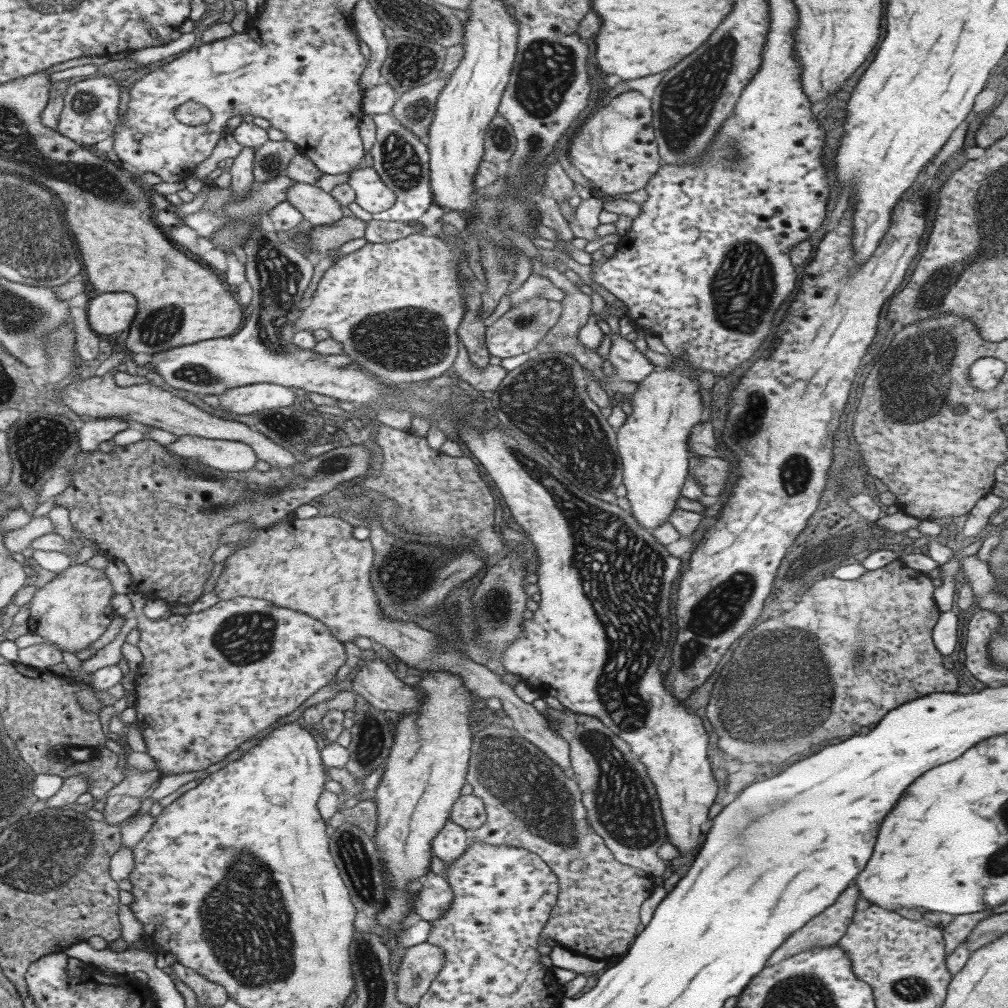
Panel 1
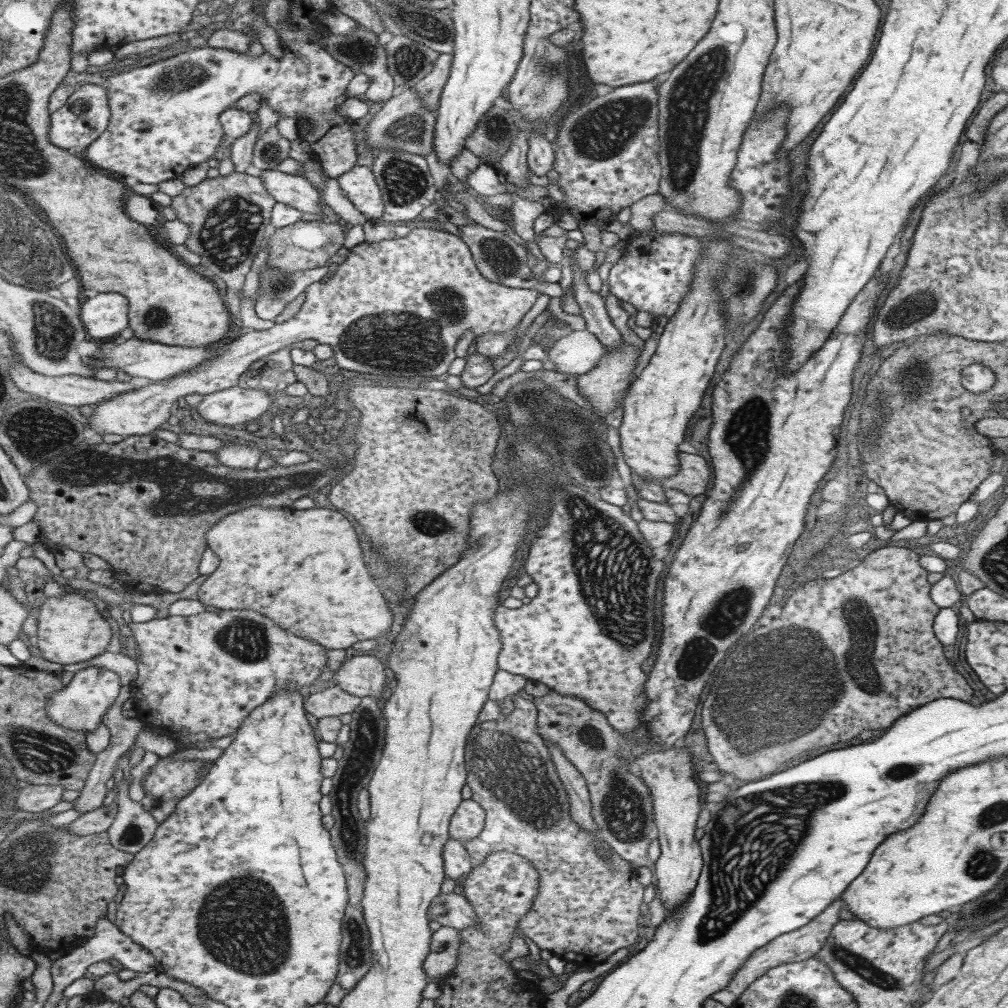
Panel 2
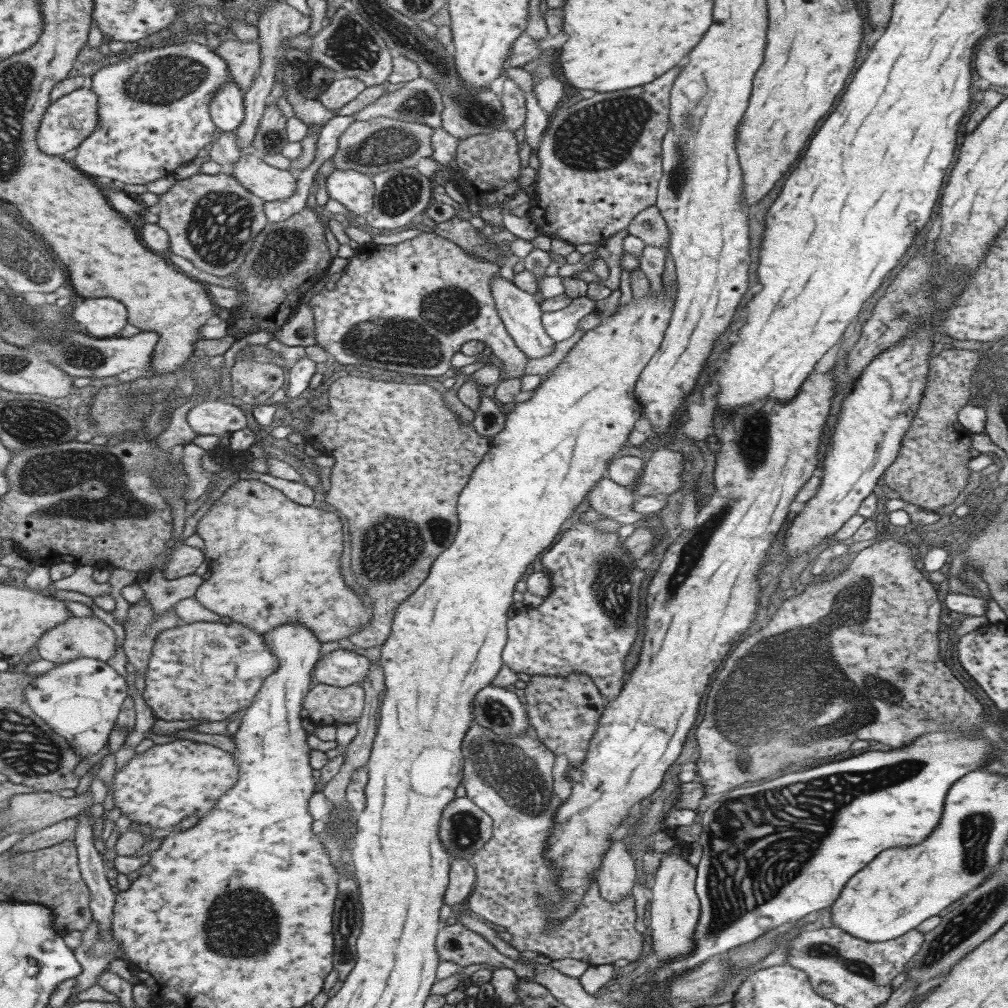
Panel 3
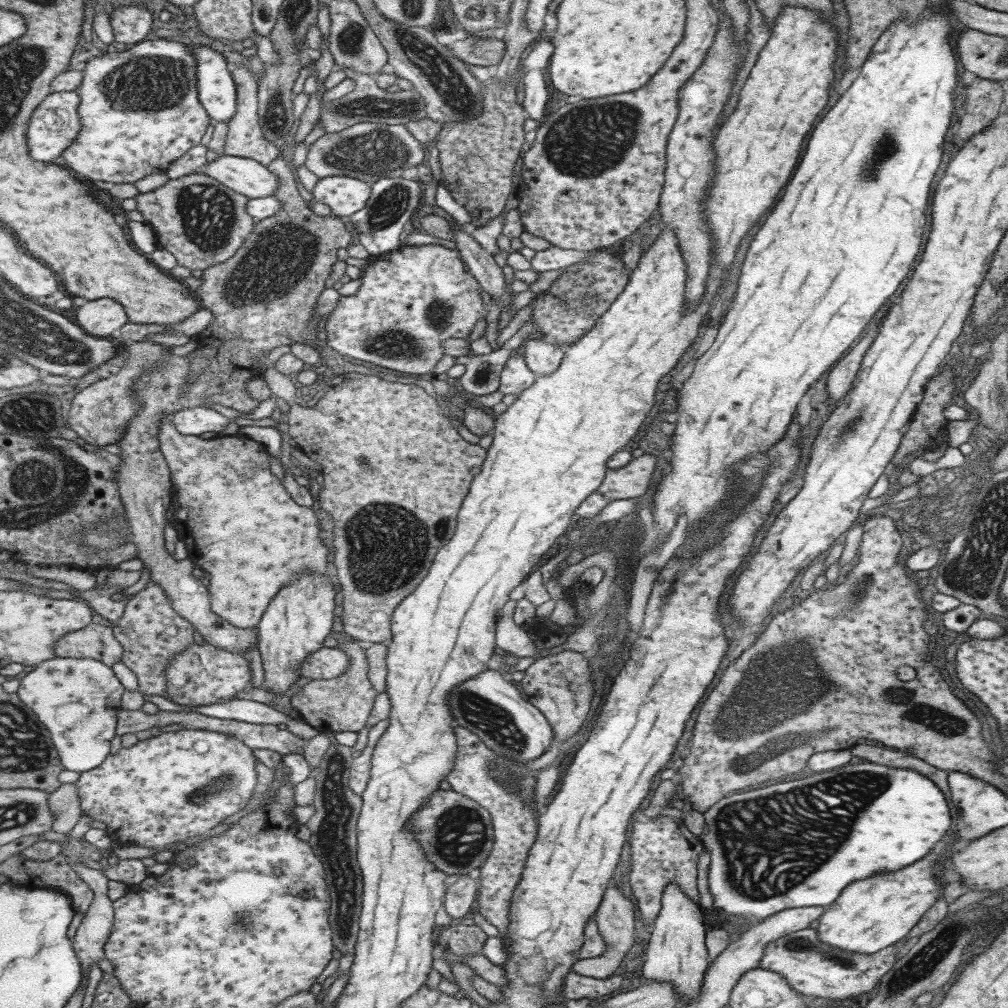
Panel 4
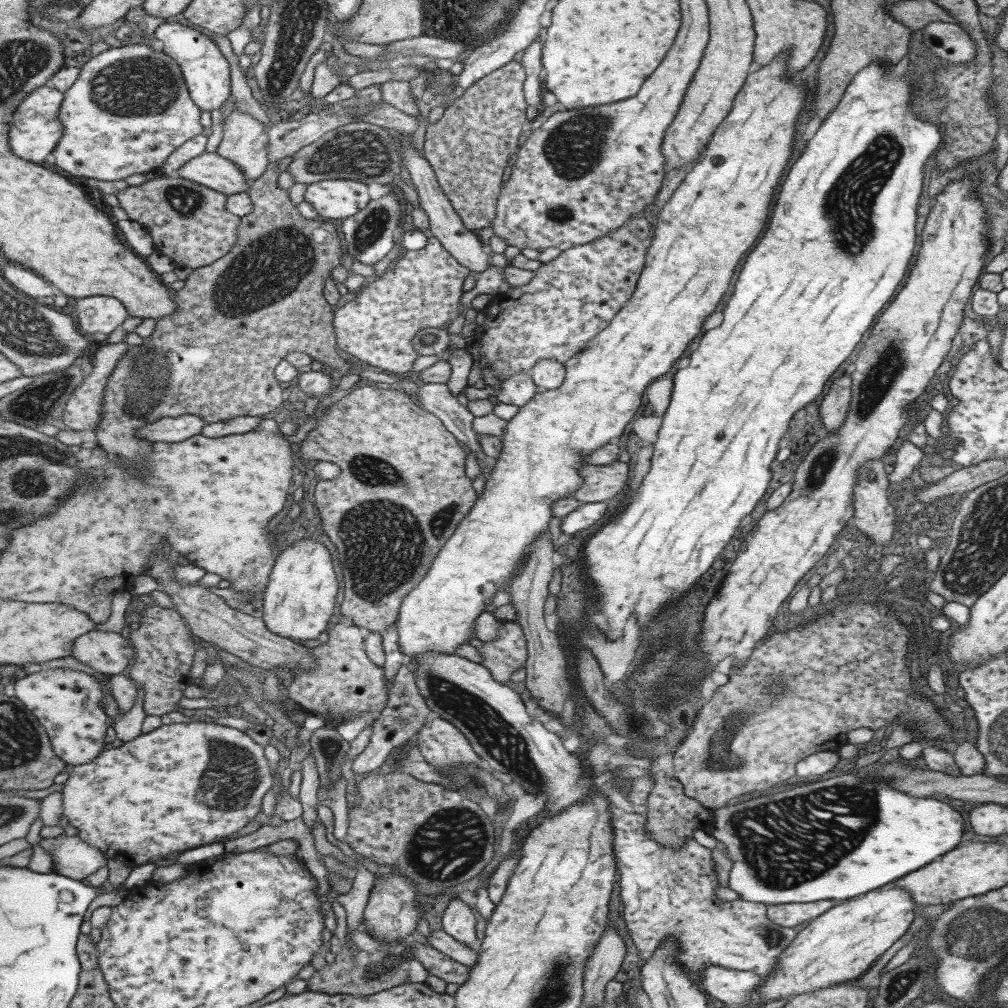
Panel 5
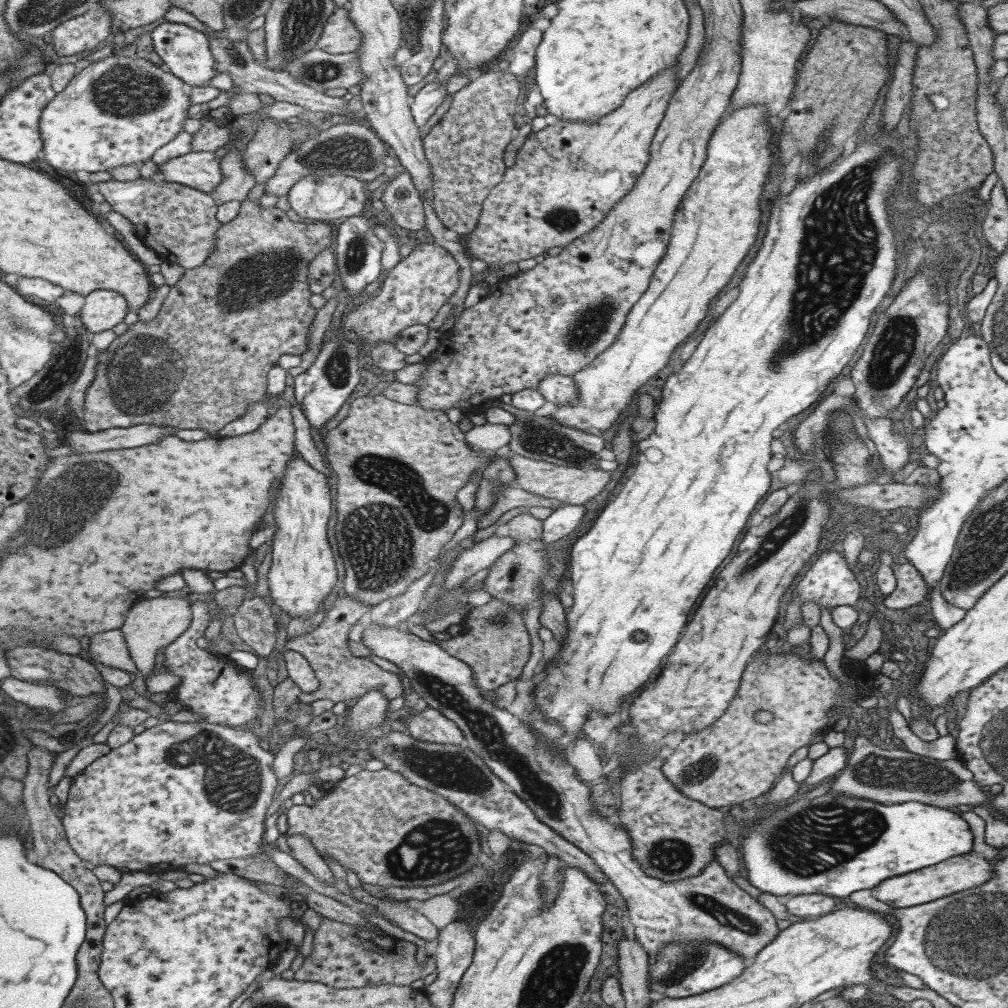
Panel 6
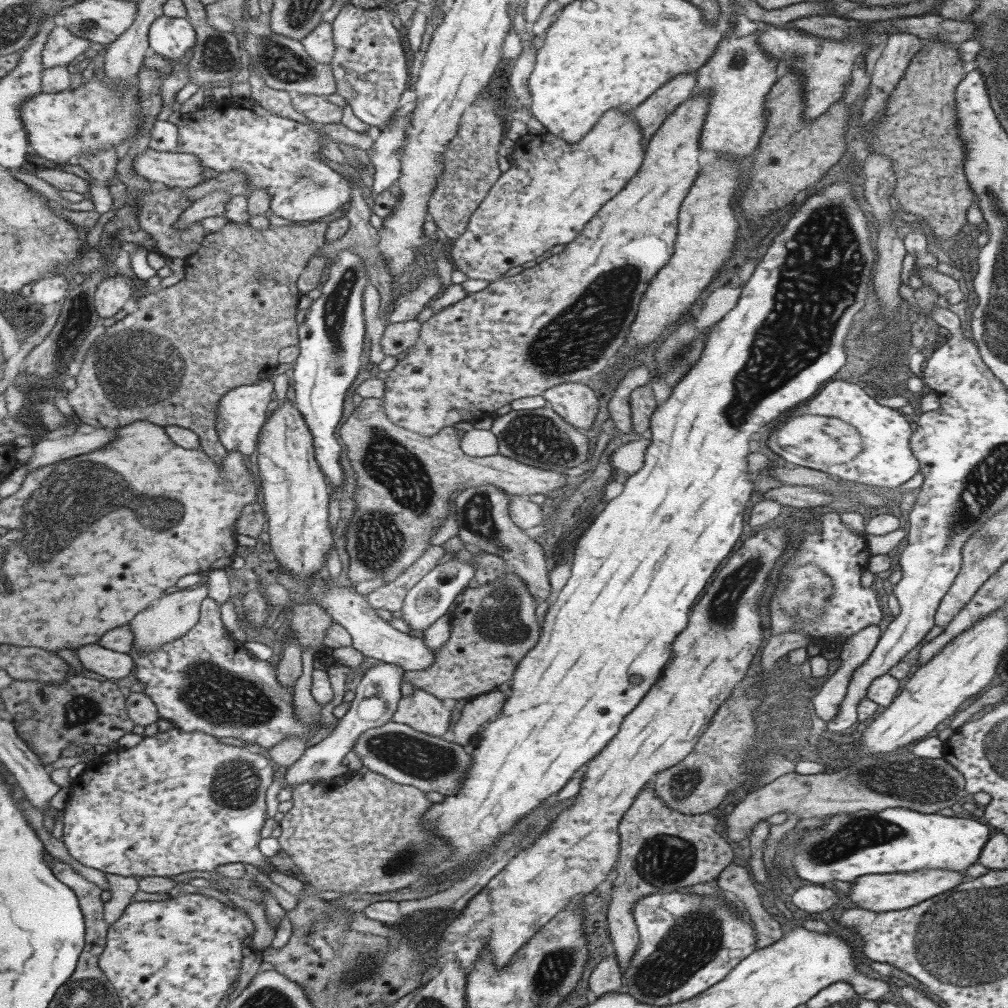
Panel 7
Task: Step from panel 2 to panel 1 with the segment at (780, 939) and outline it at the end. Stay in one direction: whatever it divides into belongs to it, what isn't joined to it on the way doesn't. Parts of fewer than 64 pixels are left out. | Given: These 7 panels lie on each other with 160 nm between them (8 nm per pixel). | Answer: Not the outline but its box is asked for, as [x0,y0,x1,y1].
[764,888,857,966]

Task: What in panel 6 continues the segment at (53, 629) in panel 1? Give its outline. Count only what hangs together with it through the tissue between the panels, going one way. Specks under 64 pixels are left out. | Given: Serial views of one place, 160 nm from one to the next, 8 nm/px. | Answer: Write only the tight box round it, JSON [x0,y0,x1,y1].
[89,630,136,672]

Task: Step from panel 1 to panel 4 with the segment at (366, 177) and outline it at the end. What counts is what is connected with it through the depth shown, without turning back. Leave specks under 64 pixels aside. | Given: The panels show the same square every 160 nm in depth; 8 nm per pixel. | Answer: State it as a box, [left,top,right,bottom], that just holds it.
[312,176,370,217]

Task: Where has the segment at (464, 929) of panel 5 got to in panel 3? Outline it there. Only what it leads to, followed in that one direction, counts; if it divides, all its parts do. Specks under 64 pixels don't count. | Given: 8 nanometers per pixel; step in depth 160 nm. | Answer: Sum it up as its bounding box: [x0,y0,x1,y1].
[442,858,474,906]

